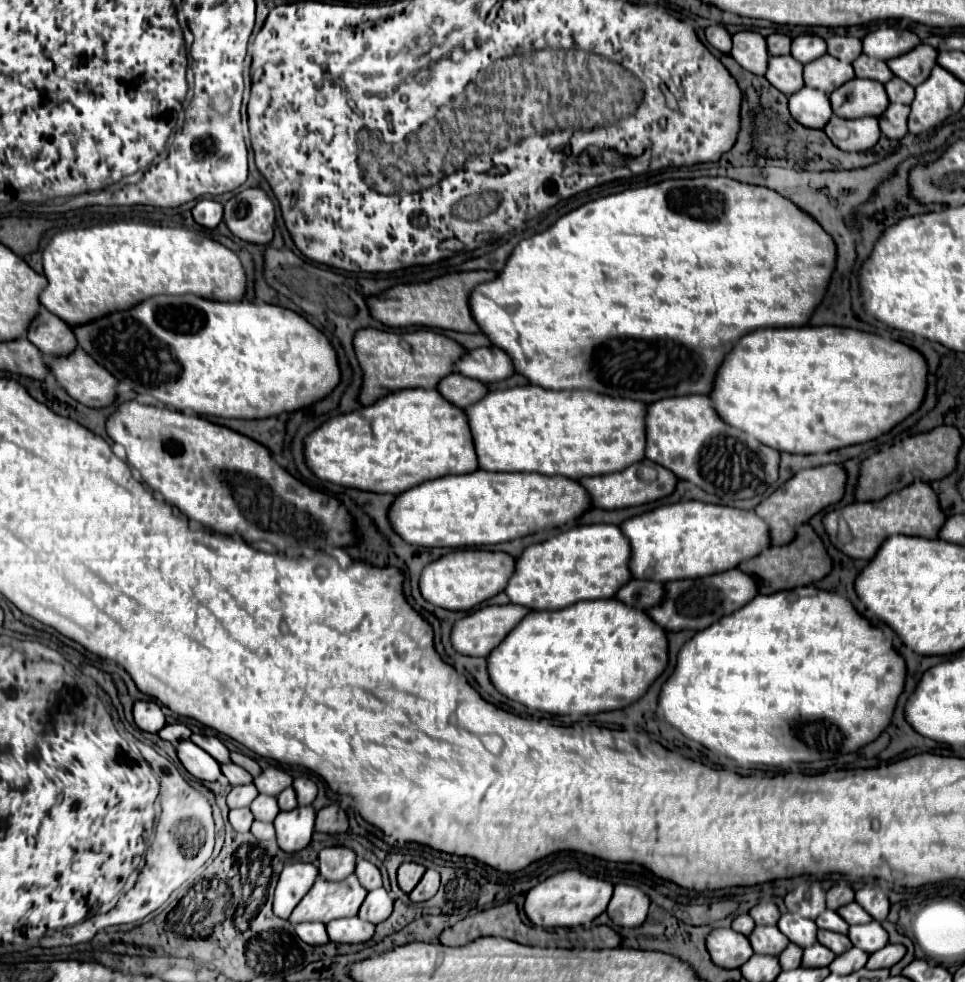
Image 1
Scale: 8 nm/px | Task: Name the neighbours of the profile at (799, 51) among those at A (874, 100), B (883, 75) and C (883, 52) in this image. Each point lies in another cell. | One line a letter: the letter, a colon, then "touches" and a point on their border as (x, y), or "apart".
A: apart
B: apart
C: apart

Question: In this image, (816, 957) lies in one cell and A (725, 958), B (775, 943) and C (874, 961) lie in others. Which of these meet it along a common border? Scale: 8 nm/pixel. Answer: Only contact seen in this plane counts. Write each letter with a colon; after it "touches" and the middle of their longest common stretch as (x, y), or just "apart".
A: apart
B: apart
C: apart

